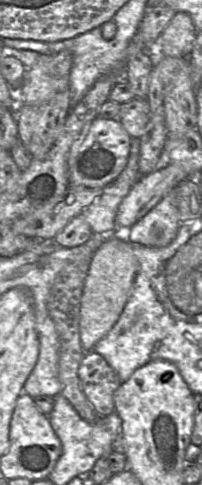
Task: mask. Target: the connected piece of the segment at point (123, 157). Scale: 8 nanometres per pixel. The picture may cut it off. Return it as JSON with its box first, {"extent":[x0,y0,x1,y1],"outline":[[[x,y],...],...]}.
{"extent":[67,118,131,188],"outline":[[[96,118],[92,121],[86,137],[71,145],[67,158],[70,185],[88,188],[108,186],[126,167],[130,148],[131,136],[119,120]]]}

